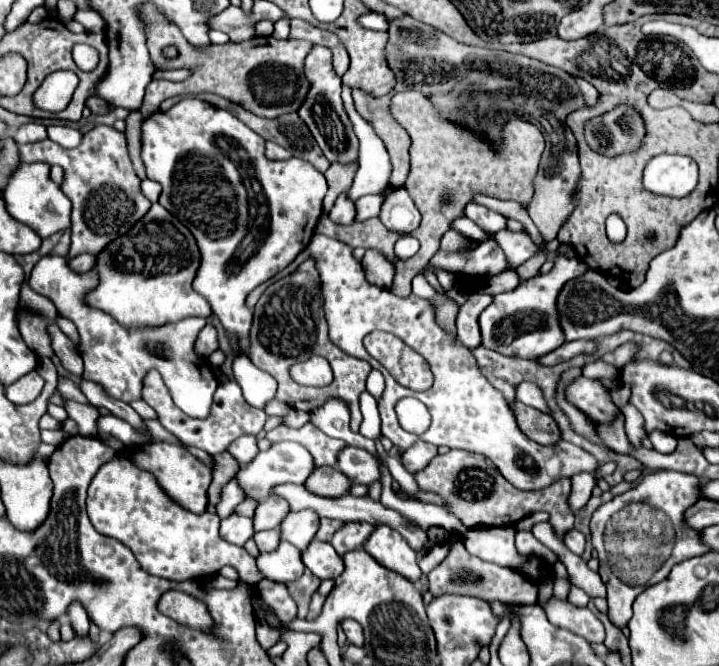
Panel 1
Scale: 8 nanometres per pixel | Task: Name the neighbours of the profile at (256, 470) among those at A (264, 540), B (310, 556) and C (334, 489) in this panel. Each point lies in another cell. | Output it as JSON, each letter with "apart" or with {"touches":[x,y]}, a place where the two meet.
{"A":"apart","B":"apart","C":{"touches":[309,475]}}

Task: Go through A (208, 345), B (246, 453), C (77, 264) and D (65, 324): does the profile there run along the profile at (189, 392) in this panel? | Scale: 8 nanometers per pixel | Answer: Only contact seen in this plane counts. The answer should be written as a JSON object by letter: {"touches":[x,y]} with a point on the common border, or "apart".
{"A":{"touches":[196,339]},"B":"apart","C":{"touches":[74,270]},"D":{"touches":[75,327]}}

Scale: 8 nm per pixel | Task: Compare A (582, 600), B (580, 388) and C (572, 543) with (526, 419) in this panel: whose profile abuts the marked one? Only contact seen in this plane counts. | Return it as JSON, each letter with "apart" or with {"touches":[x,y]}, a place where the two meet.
{"A":"apart","B":"apart","C":"apart"}

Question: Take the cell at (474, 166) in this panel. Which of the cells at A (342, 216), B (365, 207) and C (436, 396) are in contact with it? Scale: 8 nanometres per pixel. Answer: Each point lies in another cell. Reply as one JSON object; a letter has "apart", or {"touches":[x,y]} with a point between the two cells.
{"A":{"touches":[345,224]},"B":{"touches":[366,218]},"C":{"touches":[339,240]}}

